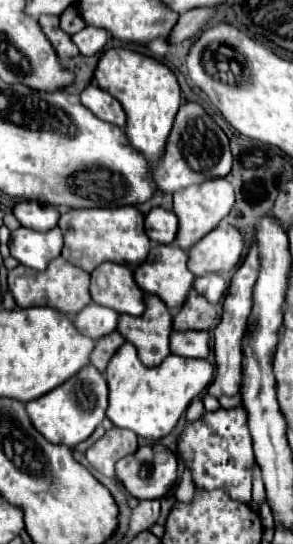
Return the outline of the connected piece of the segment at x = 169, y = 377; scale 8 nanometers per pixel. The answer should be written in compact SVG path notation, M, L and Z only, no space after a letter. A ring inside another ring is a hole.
M125 342L123 348L119 348L119 352L111 358L105 374L109 384L107 418L119 428L133 430L141 438L159 440L173 432L191 400L211 384L213 366L207 360L169 354L159 366L147 368L139 360L135 346Z

